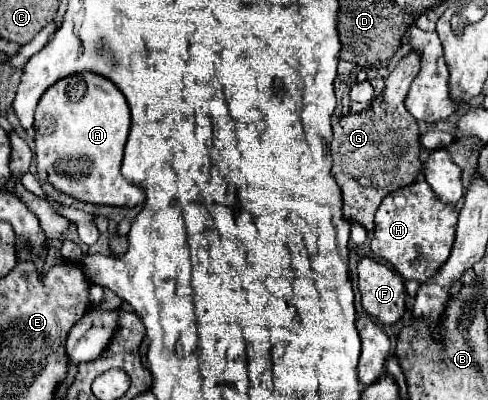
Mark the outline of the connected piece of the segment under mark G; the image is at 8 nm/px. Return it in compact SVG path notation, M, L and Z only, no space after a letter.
M405 55L385 81L383 93L371 101L367 111L345 115L333 125L331 175L343 193L343 217L349 223L363 225L367 233L373 233L373 215L381 199L397 187L411 185L421 173L417 121L405 107L405 95L417 73L419 55Z

